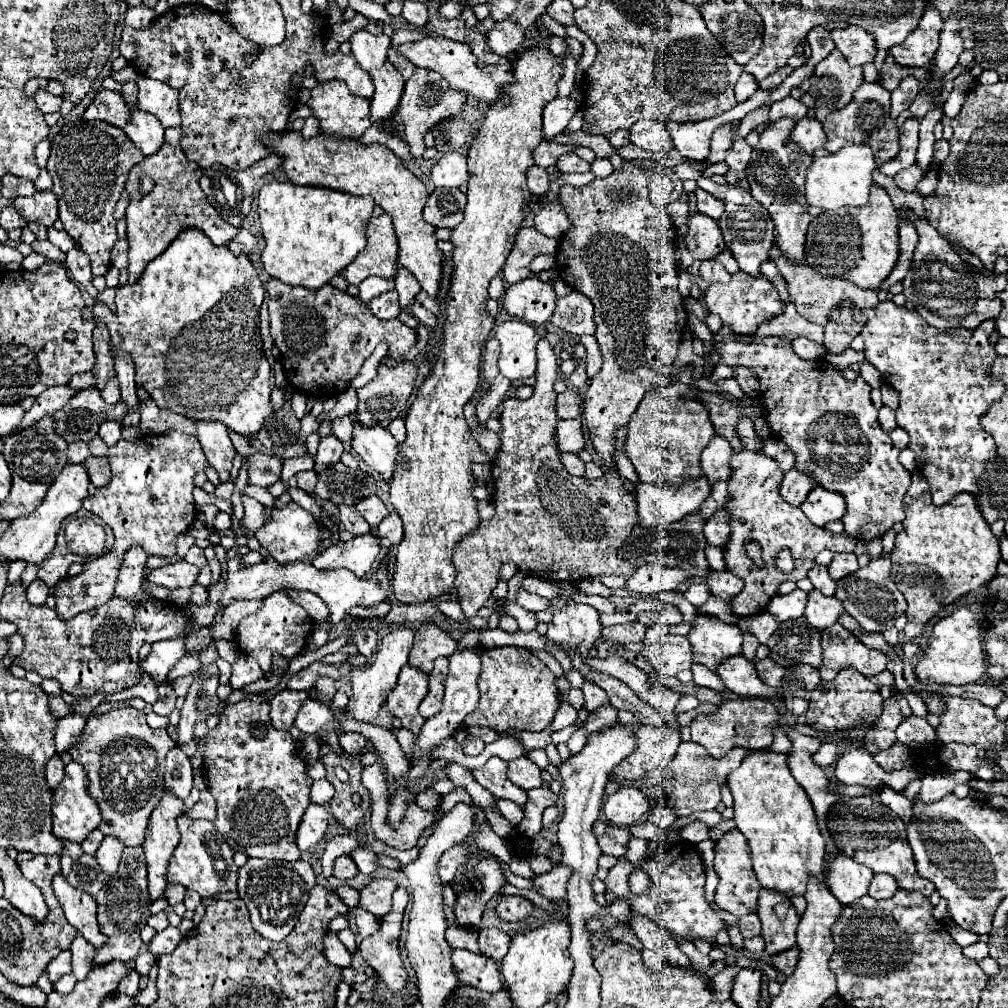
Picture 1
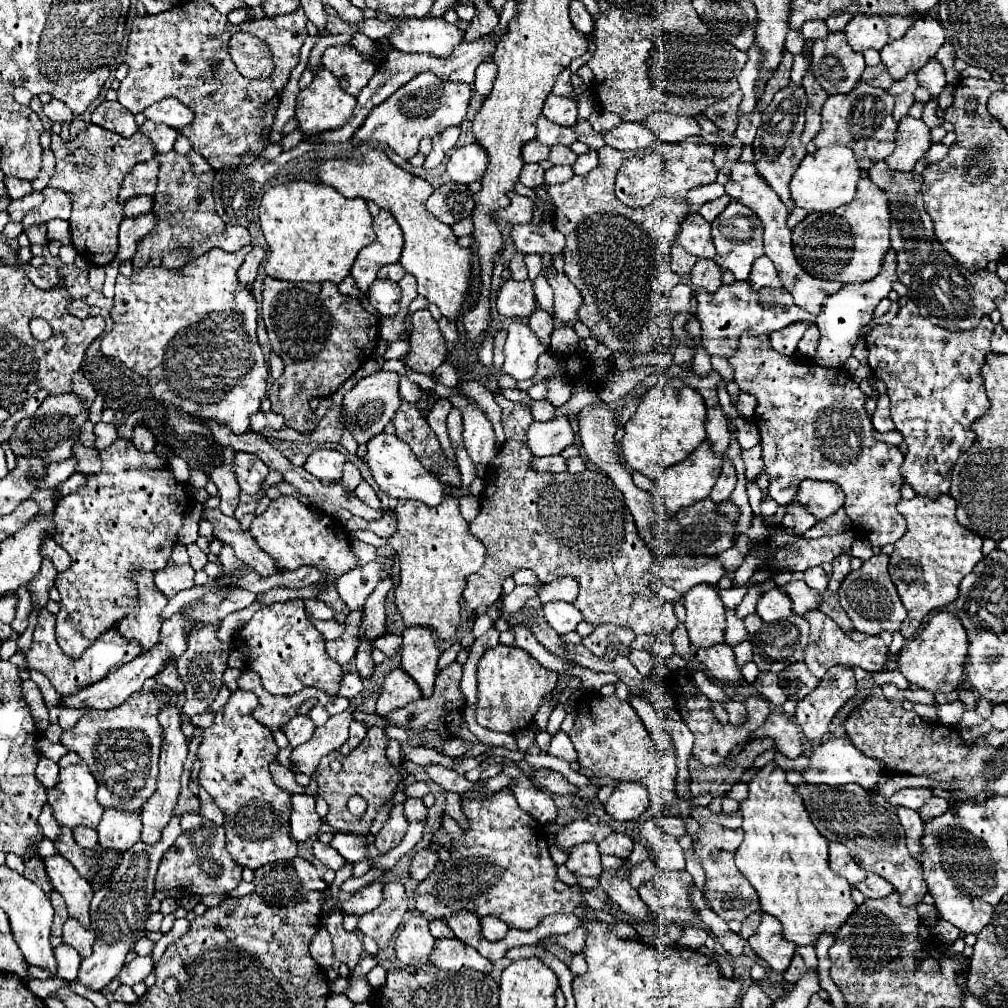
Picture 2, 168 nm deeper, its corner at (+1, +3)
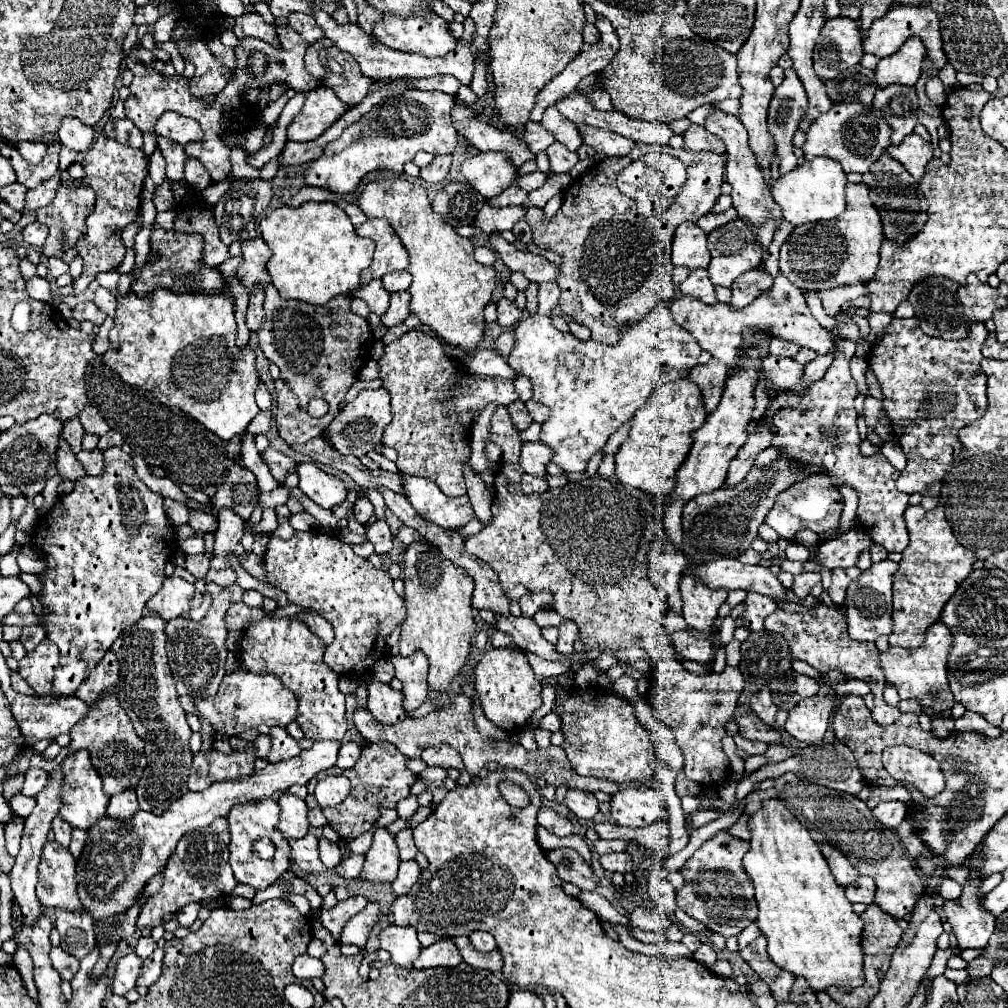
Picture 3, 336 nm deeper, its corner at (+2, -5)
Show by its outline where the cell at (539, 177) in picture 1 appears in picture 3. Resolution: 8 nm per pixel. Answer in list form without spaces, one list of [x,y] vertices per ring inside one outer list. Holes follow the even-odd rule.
[[[534,171],[534,173],[526,173],[518,179],[518,185],[524,189],[524,191],[534,191],[534,189],[540,189],[544,183],[546,183],[548,175],[546,173],[540,173],[540,171]]]

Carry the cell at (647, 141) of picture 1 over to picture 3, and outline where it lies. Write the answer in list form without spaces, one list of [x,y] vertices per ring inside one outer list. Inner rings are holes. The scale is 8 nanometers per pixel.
[[[582,125],[580,127],[580,135],[584,139],[586,145],[594,147],[598,153],[610,155],[610,157],[622,157],[628,155],[634,147],[634,141],[628,141],[626,137],[606,131],[606,129],[598,129],[598,127],[588,127]]]

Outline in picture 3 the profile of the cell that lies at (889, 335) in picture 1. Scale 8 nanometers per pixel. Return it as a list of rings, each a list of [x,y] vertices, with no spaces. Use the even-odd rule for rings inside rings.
[[[916,317],[892,319],[882,341],[868,355],[868,363],[882,387],[892,433],[908,459],[896,485],[904,493],[922,493],[920,505],[924,509],[938,505],[942,479],[956,451],[962,451],[958,431],[986,413],[986,375],[980,369],[986,335],[984,323],[972,323],[966,339],[946,341],[928,337]]]

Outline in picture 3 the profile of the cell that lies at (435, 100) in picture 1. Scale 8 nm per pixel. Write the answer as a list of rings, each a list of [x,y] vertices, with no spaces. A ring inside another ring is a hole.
[[[406,91],[374,105],[360,121],[352,123],[336,141],[326,145],[322,157],[308,163],[304,173],[306,185],[322,187],[332,193],[354,193],[360,179],[370,171],[394,169],[402,173],[406,161],[414,159],[418,151],[432,155],[446,155],[456,151],[458,133],[450,121],[454,97],[442,91]]]

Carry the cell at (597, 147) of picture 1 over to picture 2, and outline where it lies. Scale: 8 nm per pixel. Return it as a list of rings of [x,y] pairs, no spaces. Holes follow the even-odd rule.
[[[539,117],[537,119],[537,141],[543,145],[573,145],[577,141],[577,131],[573,127],[561,127],[553,125],[549,119]]]

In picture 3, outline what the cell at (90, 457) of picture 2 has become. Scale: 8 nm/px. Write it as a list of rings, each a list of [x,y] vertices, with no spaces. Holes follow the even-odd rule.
[[[60,437],[58,441],[58,453],[56,453],[56,465],[58,465],[58,473],[64,477],[64,479],[70,479],[70,481],[76,481],[84,475],[82,471],[82,465],[78,463],[76,455],[72,453],[70,445]]]

